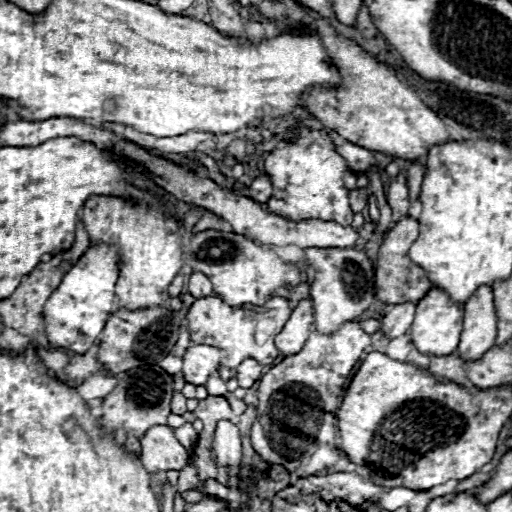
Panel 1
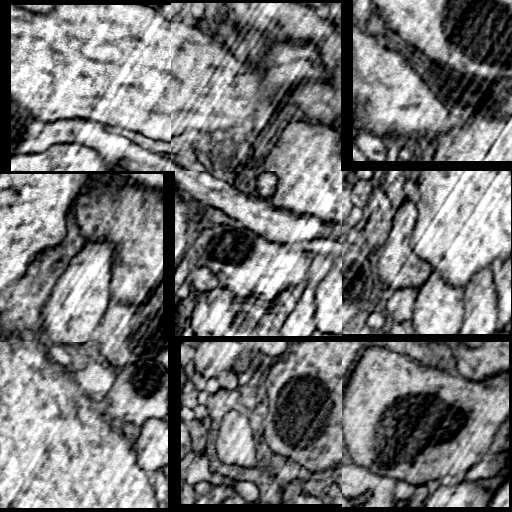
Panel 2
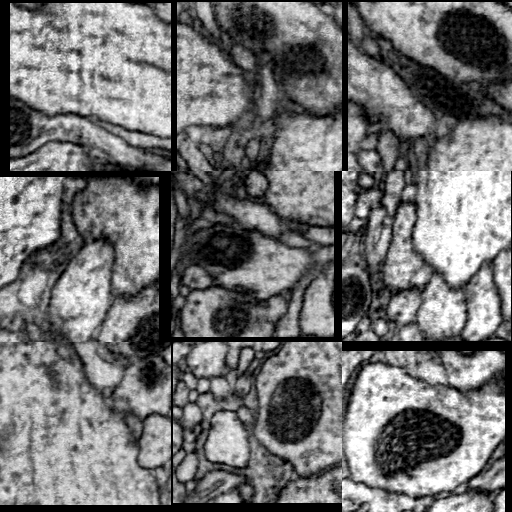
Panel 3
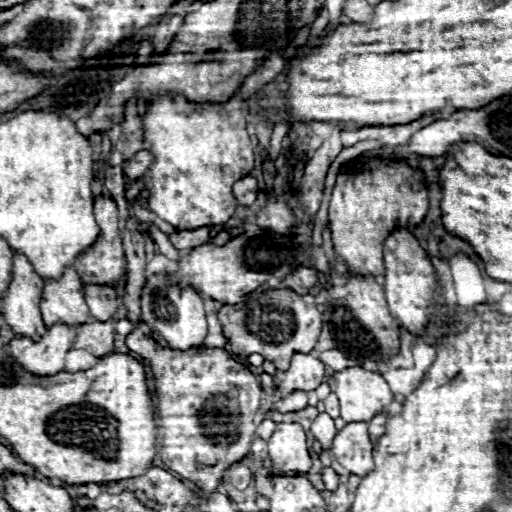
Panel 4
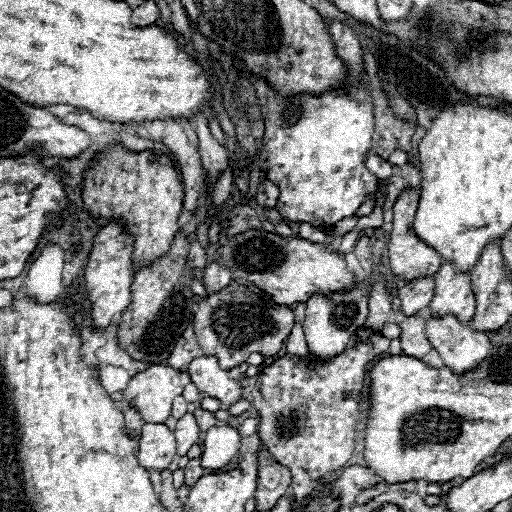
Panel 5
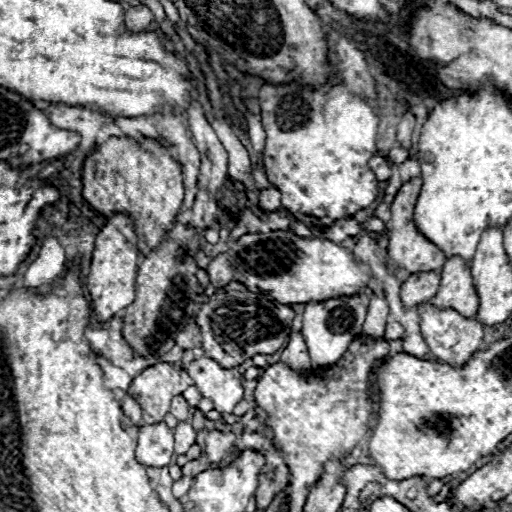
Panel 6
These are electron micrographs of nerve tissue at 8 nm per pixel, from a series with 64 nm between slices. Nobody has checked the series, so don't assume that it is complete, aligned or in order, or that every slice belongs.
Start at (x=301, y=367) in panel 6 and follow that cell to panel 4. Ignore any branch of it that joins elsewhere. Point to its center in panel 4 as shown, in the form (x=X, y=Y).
(x=214, y=338)

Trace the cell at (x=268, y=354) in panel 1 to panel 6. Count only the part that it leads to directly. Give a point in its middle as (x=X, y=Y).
(x=235, y=323)

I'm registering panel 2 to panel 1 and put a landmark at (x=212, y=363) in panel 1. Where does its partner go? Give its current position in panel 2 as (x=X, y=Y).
(x=222, y=354)

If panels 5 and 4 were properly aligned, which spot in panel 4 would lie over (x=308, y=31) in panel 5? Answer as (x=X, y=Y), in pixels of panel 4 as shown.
(x=203, y=31)

